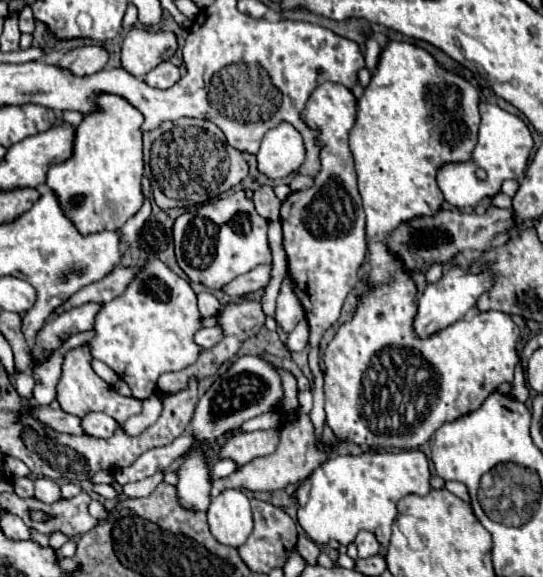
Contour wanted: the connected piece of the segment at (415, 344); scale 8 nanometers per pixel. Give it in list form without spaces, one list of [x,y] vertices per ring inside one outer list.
[[[388,40],[386,46],[380,52],[376,70],[372,72],[370,84],[364,88],[364,94],[358,98],[358,112],[356,112],[356,122],[352,126],[350,132],[350,150],[354,156],[354,164],[356,164],[356,174],[358,174],[358,190],[364,202],[364,212],[366,212],[366,262],[368,262],[368,280],[366,280],[366,292],[360,294],[358,298],[358,306],[356,312],[352,316],[352,320],[344,322],[334,340],[326,346],[324,350],[324,364],[326,364],[326,372],[324,372],[324,394],[326,394],[326,422],[330,426],[330,430],[334,432],[334,436],[342,442],[352,442],[358,446],[366,446],[366,448],[384,448],[384,450],[414,450],[418,446],[422,446],[424,442],[428,442],[432,438],[432,434],[446,422],[458,420],[460,416],[466,416],[468,412],[474,412],[476,408],[480,408],[480,404],[486,400],[488,394],[492,394],[502,382],[512,382],[514,378],[514,368],[518,362],[518,352],[516,352],[516,342],[518,342],[518,326],[514,324],[514,320],[498,310],[490,310],[490,312],[478,312],[474,314],[470,320],[462,318],[458,322],[454,322],[454,326],[442,328],[438,332],[434,332],[428,338],[420,338],[416,336],[414,330],[414,318],[416,318],[416,304],[418,304],[418,288],[416,282],[410,278],[404,262],[392,252],[392,248],[388,248],[388,236],[392,236],[392,232],[408,220],[414,220],[416,216],[434,216],[442,204],[444,204],[444,196],[436,184],[436,174],[438,170],[448,164],[448,162],[468,162],[472,158],[472,152],[476,148],[476,140],[478,140],[478,126],[480,126],[480,112],[478,112],[478,104],[480,104],[480,94],[478,90],[462,76],[444,70],[436,58],[412,44],[412,42],[398,42],[398,40]]]

